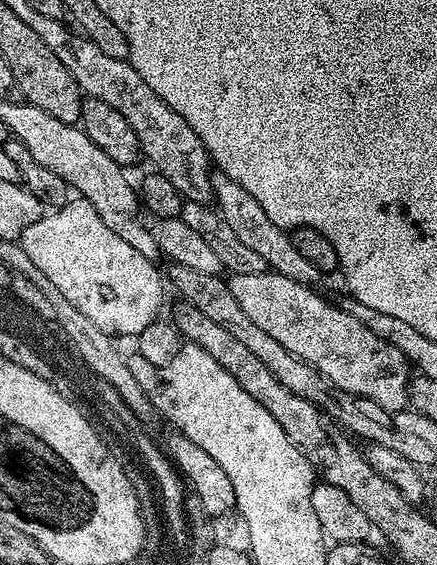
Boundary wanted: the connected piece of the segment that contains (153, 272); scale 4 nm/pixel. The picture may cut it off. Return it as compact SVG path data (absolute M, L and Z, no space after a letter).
M66 202L31 224L19 241L32 263L106 334L135 336L143 332L147 324L158 321L160 314L157 313L165 298L165 288L167 290L162 271L157 271L150 259L139 256L131 244L123 244L123 240L103 224L90 202Z

